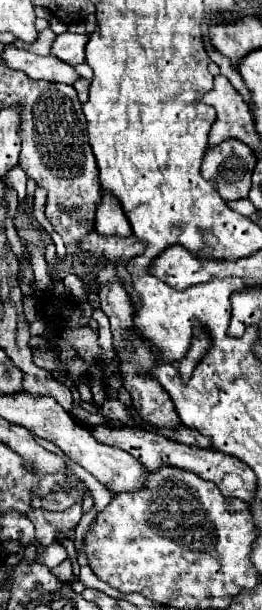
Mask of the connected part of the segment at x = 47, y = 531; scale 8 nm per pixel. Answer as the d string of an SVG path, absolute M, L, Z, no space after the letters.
M77 502L63 512L49 512L43 508L31 508L27 512L27 516L31 518L31 522L35 524L37 530L37 538L41 546L51 546L57 544L59 536L67 536L69 532L75 530L75 526L79 524L79 520L83 516L82 502Z

